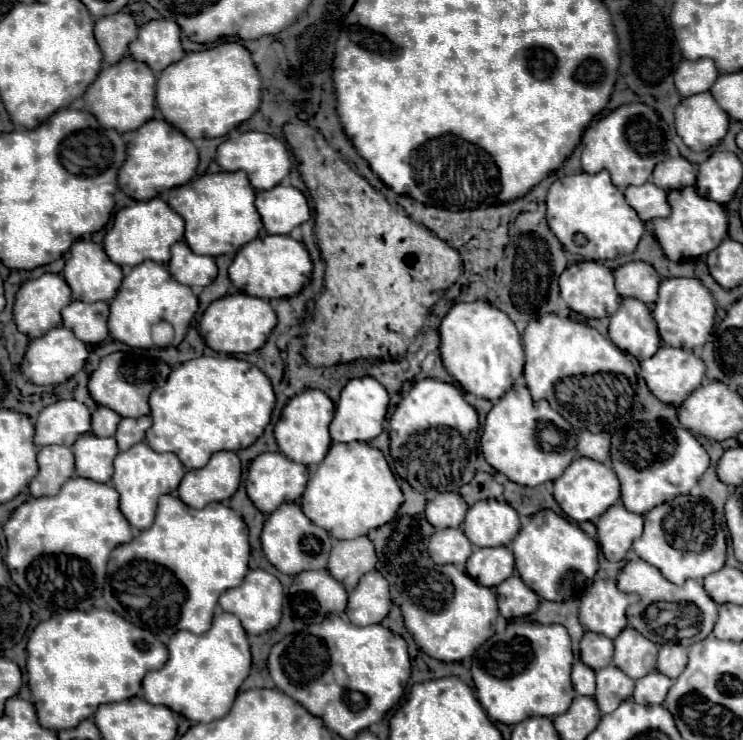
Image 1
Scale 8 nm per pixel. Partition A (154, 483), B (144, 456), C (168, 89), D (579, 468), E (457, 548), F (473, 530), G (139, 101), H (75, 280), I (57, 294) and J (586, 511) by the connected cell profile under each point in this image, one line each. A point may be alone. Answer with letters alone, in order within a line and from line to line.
A B
C
D J
E
F
G
H
I

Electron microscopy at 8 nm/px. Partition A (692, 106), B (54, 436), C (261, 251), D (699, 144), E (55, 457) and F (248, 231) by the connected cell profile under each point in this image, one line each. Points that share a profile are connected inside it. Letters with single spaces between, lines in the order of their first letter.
A D
B
C
E
F

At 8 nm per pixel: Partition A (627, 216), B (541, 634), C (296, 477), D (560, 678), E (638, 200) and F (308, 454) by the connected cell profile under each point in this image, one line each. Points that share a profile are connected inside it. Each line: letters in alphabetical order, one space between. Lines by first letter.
A
B D
C
E
F

